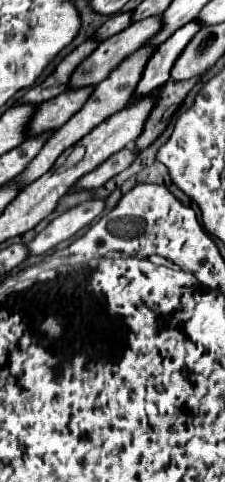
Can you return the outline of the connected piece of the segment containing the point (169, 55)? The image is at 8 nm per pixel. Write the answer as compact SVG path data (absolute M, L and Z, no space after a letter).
M192 20L190 24L182 26L180 30L176 30L162 46L156 48L156 52L150 56L144 74L134 90L132 100L136 98L144 98L150 96L152 92L156 92L160 86L164 86L170 78L170 70L176 62L176 58L182 54L184 46L190 42L190 38L200 30L198 20Z

